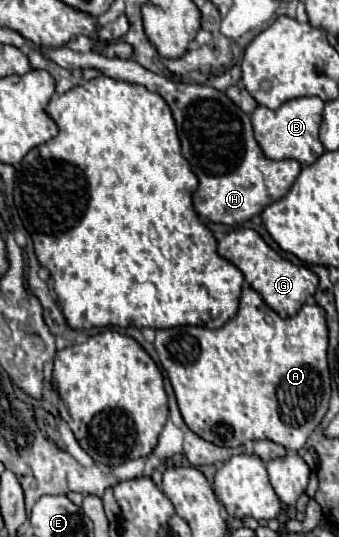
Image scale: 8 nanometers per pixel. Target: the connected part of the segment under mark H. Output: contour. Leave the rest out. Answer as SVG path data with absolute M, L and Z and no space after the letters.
M39 47L43 57L55 61L65 69L95 69L111 79L121 79L129 83L145 85L149 91L159 93L171 107L173 117L177 121L179 139L183 147L183 155L191 163L195 175L199 177L199 189L193 195L195 209L201 217L213 223L225 225L241 225L249 221L253 215L259 215L267 205L281 199L297 179L301 171L301 163L295 159L273 161L267 159L261 151L259 143L253 137L251 119L243 113L223 91L217 91L209 85L187 85L175 83L163 75L157 75L145 67L141 67L133 59L109 59L99 51L77 53L69 47L47 49Z

